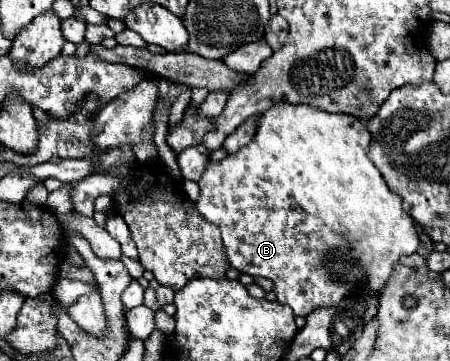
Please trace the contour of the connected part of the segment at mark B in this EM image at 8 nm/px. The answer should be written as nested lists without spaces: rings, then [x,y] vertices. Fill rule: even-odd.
[[[277,103],[261,115],[255,139],[249,145],[241,147],[233,155],[227,155],[223,161],[209,161],[205,173],[199,179],[201,195],[195,201],[195,209],[203,215],[205,221],[209,221],[209,223],[213,223],[221,229],[221,237],[223,237],[223,245],[225,245],[225,257],[227,257],[229,265],[233,269],[241,271],[241,273],[261,275],[261,277],[271,279],[273,285],[275,285],[273,287],[275,297],[277,297],[275,301],[289,305],[293,309],[293,313],[299,315],[299,317],[307,317],[311,311],[321,309],[321,307],[337,307],[343,299],[347,299],[355,289],[361,289],[361,287],[379,295],[385,289],[385,285],[387,285],[387,281],[389,281],[389,277],[395,269],[395,263],[399,263],[399,259],[403,255],[417,253],[417,249],[421,245],[413,217],[409,217],[401,209],[401,197],[391,193],[381,171],[367,157],[369,145],[371,145],[371,135],[367,131],[367,127],[353,115],[327,113],[327,111],[321,111],[321,109],[305,107],[305,105]]]

